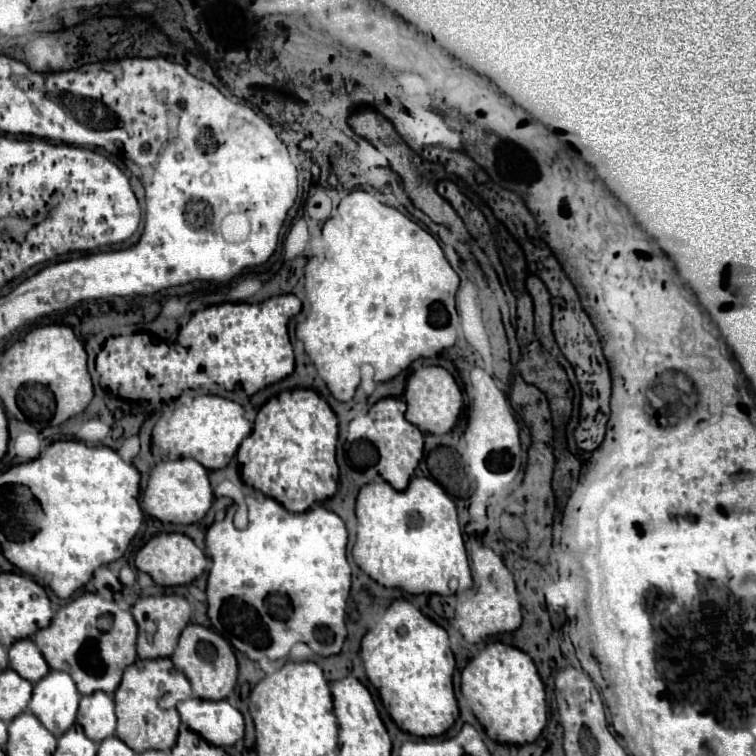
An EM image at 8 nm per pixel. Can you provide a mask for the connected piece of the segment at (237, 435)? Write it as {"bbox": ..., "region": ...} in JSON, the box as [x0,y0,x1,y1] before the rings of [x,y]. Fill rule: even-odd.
{"bbox":[152,395,252,471],"region":[[[202,395],[194,399],[190,407],[180,405],[174,409],[170,417],[162,417],[152,431],[152,443],[160,449],[160,453],[168,455],[170,459],[176,457],[194,457],[202,463],[208,471],[222,469],[230,463],[236,455],[240,443],[252,433],[252,423],[244,419],[244,409],[218,395]],[[182,429],[188,429],[188,441],[180,441]]]}

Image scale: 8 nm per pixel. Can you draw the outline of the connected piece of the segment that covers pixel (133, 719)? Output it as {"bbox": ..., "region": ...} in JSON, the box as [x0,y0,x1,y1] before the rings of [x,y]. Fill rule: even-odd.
{"bbox":[114,659,192,753],"region":[[[154,659],[154,661],[134,661],[124,671],[122,683],[114,693],[116,703],[116,737],[122,739],[130,749],[136,753],[158,749],[168,751],[176,745],[180,717],[178,717],[178,703],[188,699],[192,693],[190,681],[182,671],[174,667],[170,659]]]}

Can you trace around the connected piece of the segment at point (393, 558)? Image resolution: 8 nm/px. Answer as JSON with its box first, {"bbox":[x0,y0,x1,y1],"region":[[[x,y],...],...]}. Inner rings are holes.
{"bbox":[352,477,472,595],"region":[[[412,477],[404,491],[396,491],[388,483],[364,485],[356,501],[358,517],[358,537],[352,549],[356,565],[384,587],[398,587],[412,595],[436,593],[454,595],[458,591],[468,591],[472,587],[472,573],[468,563],[468,553],[462,539],[462,529],[458,523],[458,509],[454,499],[429,477]]]}

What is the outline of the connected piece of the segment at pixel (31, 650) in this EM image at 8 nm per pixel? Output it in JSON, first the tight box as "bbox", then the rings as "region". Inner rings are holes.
{"bbox":[8,639,50,683],"region":[[[30,639],[16,641],[8,649],[8,657],[10,657],[10,667],[30,683],[38,683],[42,677],[46,677],[46,673],[50,673],[46,659]]]}

